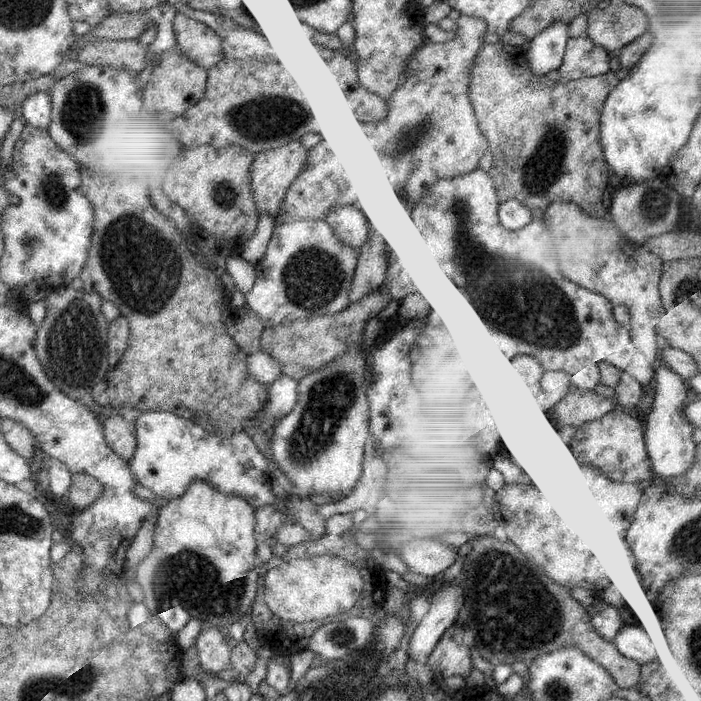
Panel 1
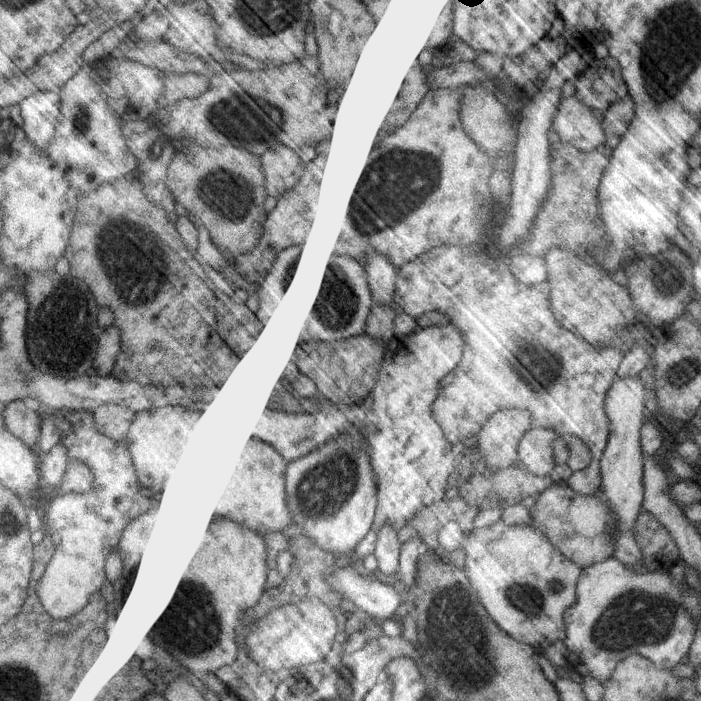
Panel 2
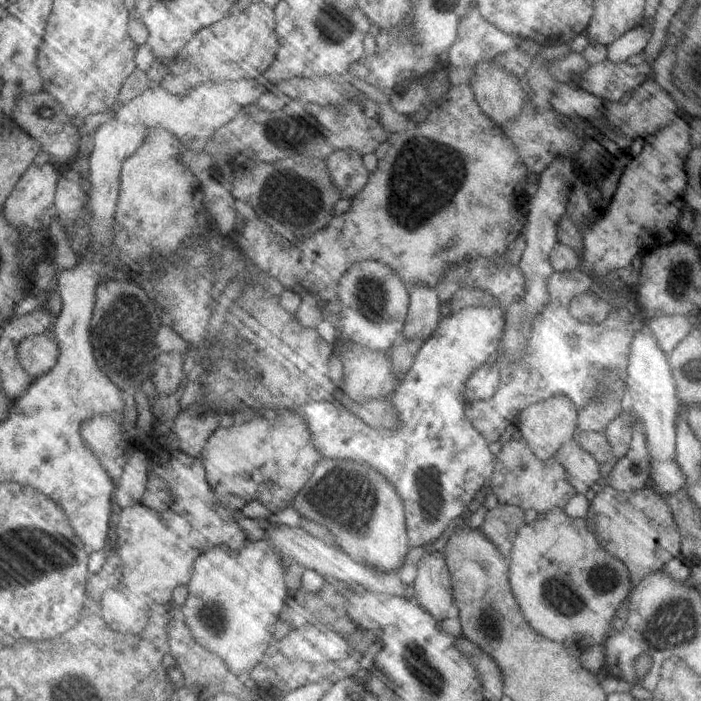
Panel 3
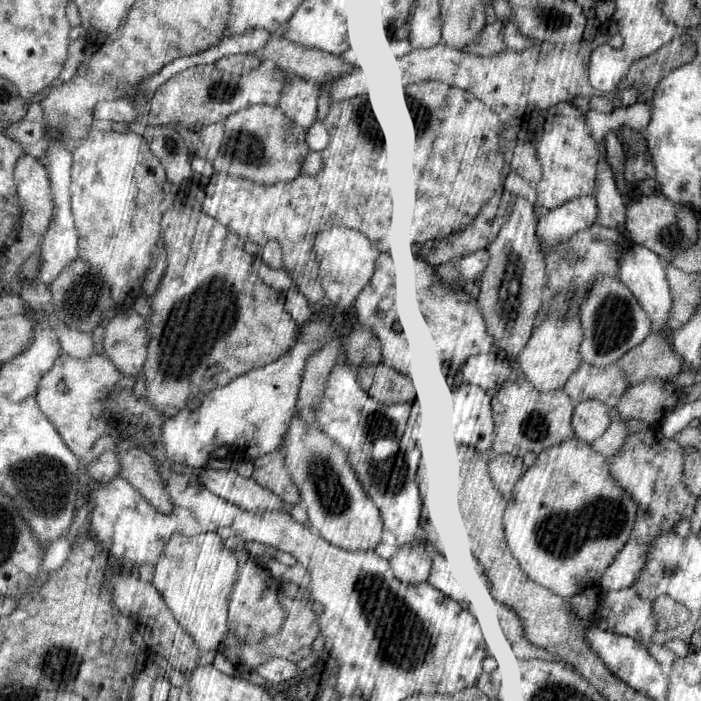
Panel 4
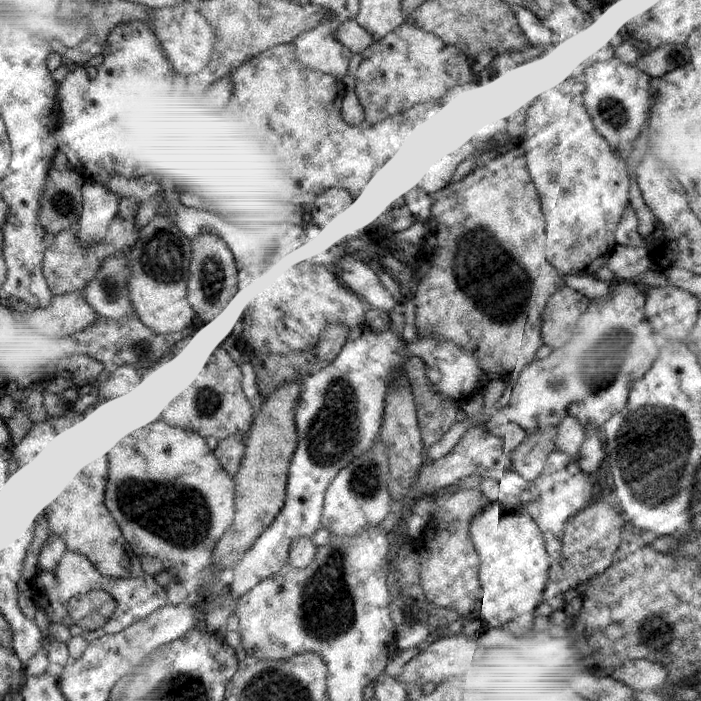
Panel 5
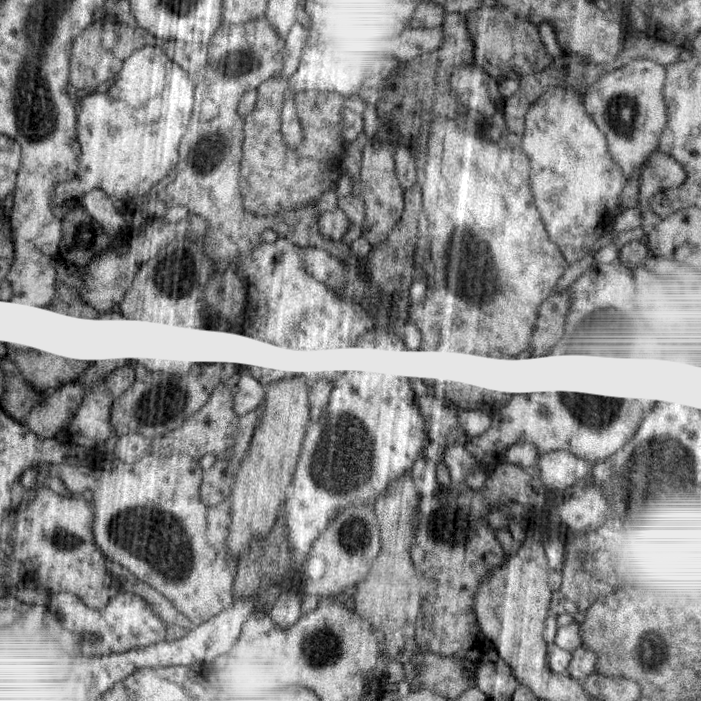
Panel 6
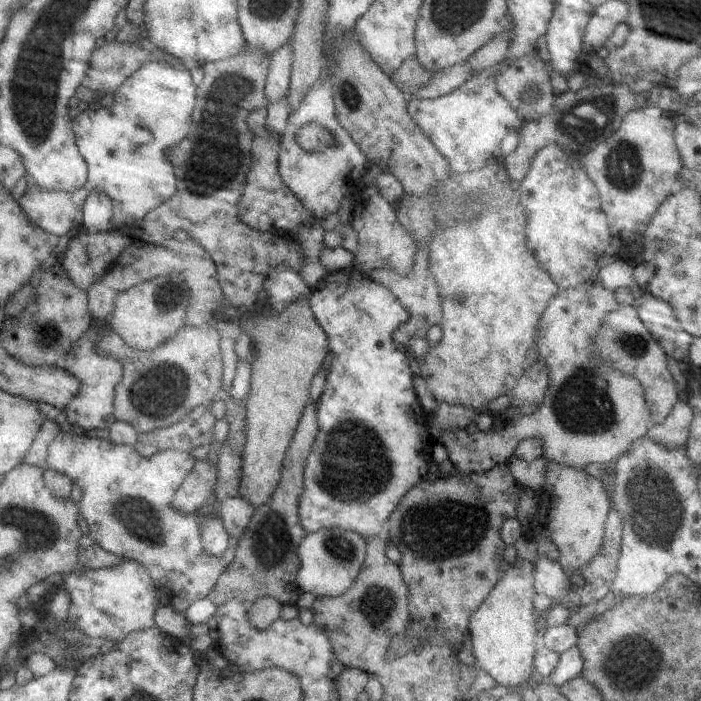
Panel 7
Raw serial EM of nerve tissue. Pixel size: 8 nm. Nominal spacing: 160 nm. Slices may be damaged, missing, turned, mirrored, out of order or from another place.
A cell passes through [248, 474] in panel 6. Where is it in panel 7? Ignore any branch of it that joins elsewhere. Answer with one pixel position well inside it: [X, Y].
[291, 348]

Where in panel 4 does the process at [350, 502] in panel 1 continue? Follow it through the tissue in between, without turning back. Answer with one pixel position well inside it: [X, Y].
[411, 565]

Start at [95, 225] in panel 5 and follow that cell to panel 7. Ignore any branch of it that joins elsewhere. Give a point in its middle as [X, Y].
[97, 208]

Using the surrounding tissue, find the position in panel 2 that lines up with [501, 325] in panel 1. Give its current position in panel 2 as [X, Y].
[492, 379]

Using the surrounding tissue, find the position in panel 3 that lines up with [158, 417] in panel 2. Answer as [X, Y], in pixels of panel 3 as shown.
[230, 437]

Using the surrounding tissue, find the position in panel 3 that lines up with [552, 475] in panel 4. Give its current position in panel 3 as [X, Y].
[551, 532]

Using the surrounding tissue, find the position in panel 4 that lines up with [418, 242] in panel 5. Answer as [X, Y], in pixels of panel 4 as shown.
[279, 280]

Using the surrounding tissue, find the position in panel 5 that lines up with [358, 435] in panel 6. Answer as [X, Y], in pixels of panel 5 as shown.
[364, 408]

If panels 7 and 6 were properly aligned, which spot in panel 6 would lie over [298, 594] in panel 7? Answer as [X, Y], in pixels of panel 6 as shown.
[313, 607]

